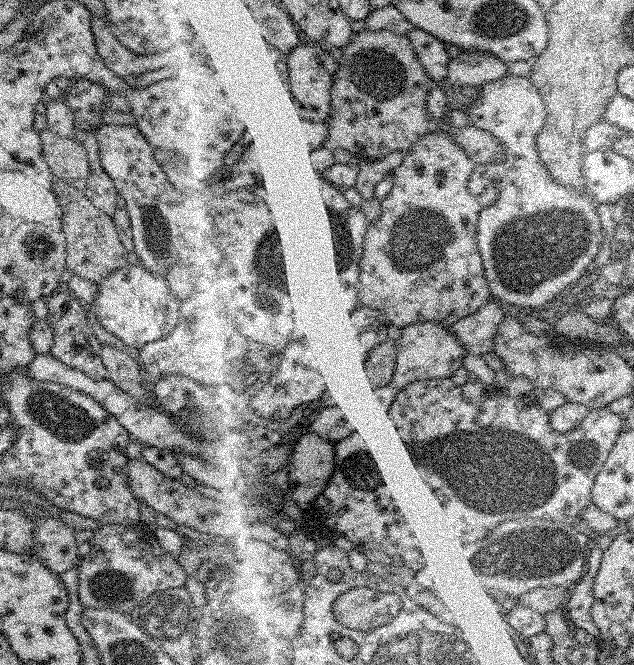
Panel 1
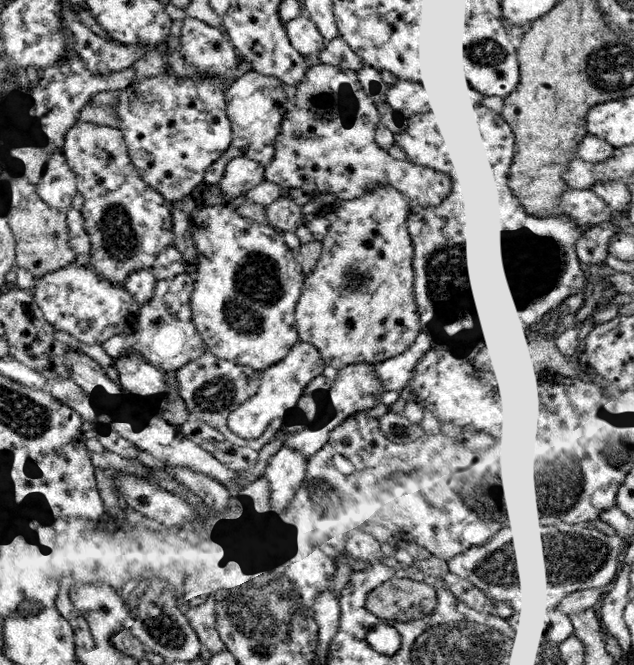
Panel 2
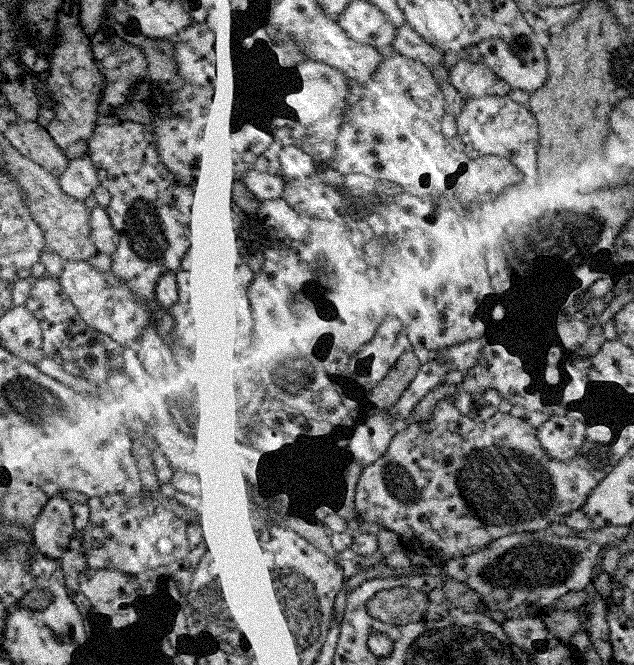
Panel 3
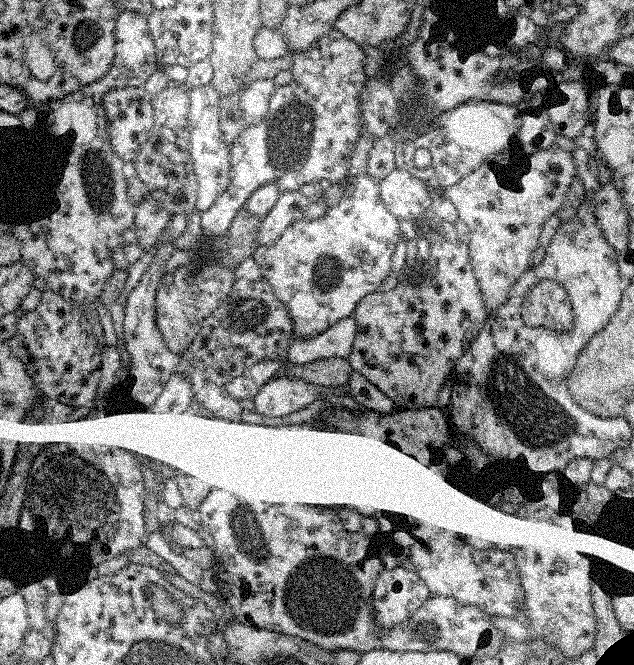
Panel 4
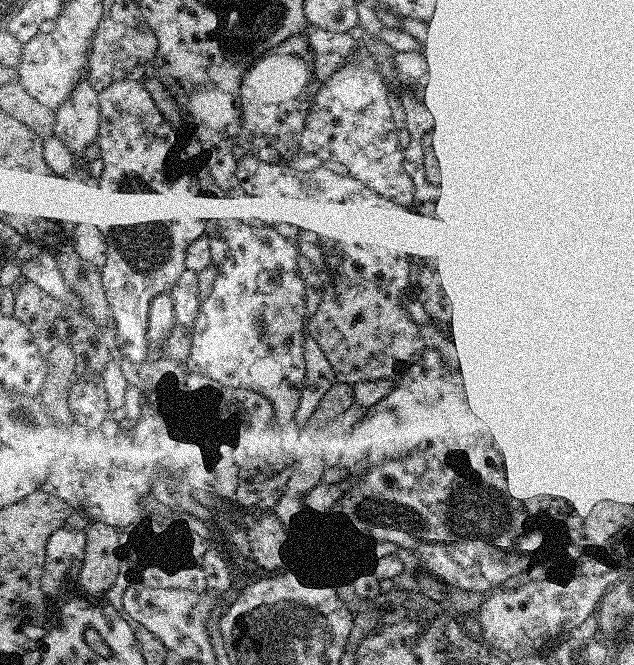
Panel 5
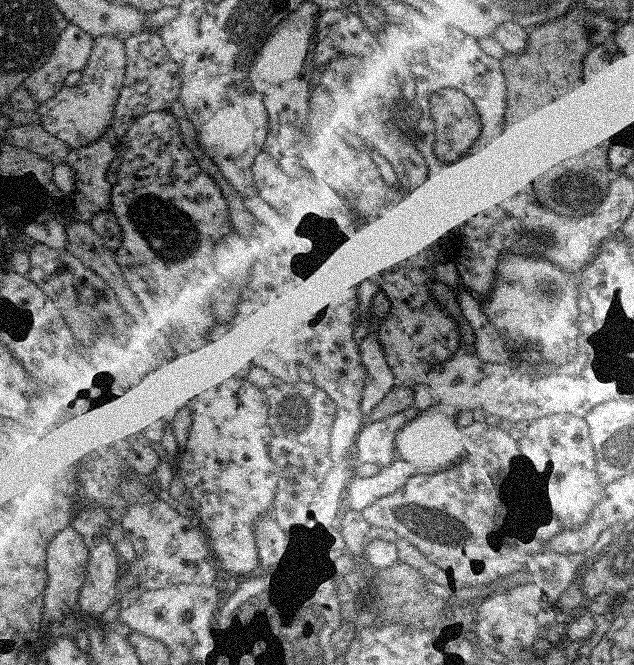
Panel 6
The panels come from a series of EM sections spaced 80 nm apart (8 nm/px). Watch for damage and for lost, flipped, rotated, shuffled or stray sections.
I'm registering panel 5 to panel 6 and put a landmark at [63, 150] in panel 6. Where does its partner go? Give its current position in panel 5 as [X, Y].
[45, 120]

